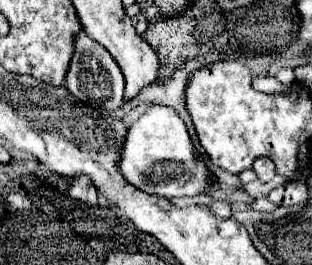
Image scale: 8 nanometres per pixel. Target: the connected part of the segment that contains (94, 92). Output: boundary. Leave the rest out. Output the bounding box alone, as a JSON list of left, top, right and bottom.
[63,31,125,111]

